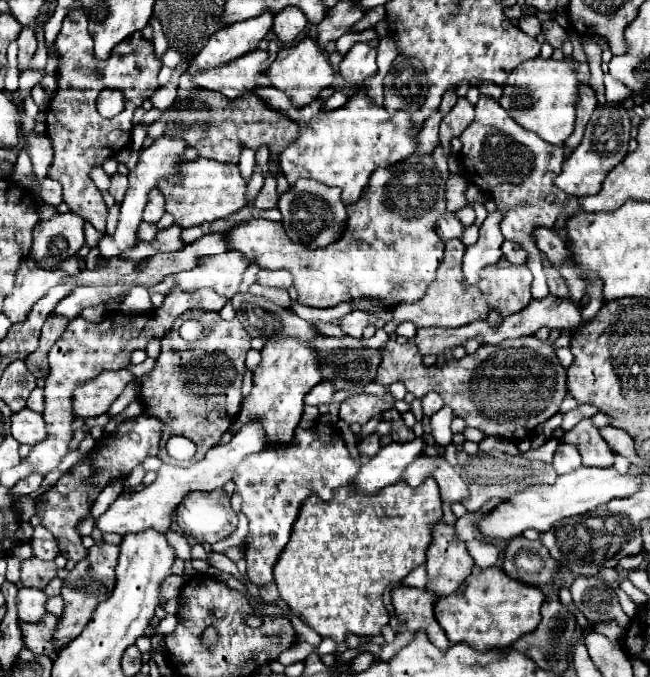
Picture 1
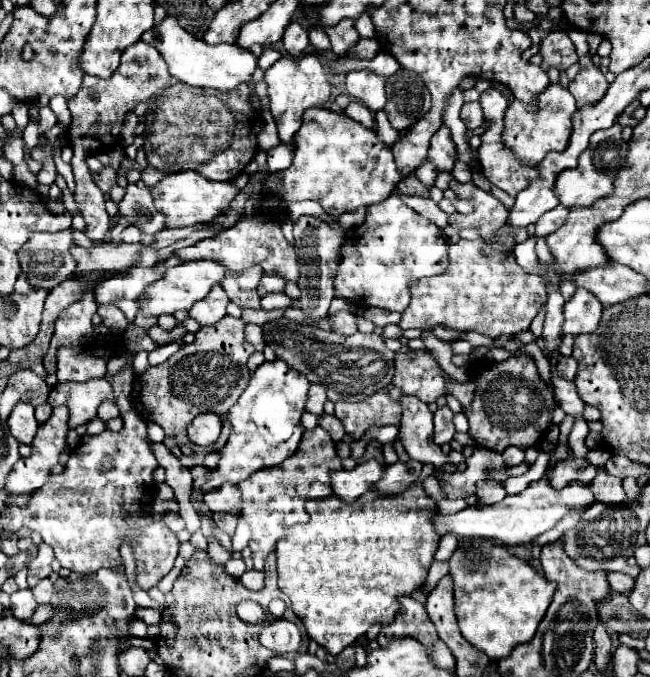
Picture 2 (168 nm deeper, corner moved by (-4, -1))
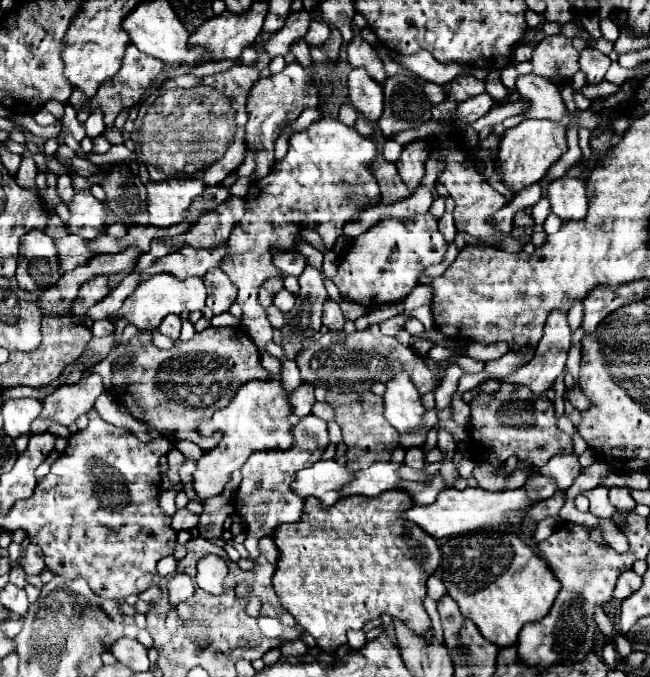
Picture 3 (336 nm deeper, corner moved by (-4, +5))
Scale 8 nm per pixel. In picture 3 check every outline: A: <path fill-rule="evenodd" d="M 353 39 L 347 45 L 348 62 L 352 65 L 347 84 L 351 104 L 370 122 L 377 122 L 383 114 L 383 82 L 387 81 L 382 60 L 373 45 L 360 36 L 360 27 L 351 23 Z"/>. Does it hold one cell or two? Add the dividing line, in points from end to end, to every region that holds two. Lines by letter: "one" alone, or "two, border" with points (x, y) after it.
A: two, border (352, 68), (361, 67), (371, 78), (374, 78), (380, 84)

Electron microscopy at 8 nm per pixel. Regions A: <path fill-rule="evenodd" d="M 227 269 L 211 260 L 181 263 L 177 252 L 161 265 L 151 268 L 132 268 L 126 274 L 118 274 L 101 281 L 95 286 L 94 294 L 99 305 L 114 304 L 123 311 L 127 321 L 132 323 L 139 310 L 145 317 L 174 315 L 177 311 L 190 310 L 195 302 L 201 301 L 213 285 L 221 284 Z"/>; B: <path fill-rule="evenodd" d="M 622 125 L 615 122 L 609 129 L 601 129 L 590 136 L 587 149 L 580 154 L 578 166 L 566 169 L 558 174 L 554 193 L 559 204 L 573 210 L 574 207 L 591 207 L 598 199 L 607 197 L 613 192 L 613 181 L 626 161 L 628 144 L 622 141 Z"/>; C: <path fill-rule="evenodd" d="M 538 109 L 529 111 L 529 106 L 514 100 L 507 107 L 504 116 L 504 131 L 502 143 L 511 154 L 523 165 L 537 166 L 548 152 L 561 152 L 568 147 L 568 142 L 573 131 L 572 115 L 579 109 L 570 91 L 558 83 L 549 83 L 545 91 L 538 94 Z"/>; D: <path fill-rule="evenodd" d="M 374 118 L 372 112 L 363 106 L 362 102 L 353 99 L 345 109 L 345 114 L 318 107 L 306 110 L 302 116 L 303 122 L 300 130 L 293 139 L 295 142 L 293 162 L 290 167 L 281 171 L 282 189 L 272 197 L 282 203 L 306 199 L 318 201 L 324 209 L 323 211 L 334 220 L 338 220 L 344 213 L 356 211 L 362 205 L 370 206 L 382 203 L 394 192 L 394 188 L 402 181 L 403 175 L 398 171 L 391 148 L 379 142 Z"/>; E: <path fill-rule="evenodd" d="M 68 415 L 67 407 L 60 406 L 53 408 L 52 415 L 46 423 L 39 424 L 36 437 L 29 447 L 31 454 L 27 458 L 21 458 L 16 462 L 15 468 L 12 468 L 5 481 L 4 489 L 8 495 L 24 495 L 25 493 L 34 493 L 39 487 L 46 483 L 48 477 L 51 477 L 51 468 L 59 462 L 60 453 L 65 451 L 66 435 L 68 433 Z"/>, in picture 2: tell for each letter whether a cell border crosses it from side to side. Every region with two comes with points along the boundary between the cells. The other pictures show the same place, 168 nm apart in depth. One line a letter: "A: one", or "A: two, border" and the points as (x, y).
A: two, border (181, 263), (169, 266), (137, 297), (137, 307), (139, 309)
B: one
C: one
D: two, border (345, 114), (366, 127), (374, 129)
E: one

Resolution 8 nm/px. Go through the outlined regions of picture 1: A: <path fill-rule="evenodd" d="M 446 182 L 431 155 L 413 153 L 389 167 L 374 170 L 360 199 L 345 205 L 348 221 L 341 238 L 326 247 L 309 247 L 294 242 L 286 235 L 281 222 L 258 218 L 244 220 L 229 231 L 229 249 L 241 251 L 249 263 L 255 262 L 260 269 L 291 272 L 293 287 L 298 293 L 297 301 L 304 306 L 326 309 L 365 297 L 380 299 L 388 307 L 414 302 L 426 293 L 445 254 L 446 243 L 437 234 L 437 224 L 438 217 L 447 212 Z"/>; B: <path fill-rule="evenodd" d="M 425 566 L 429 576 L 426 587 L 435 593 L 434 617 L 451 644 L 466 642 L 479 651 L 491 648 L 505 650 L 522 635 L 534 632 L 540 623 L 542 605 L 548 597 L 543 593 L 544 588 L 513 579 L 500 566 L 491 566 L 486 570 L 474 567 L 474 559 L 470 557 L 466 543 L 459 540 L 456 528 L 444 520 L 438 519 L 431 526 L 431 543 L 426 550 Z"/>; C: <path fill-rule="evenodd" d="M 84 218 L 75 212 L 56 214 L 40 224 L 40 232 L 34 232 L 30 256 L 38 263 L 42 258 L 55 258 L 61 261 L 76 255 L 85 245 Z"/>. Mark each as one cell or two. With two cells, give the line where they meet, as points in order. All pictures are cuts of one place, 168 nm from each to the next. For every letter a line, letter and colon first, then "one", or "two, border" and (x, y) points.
A: one
B: two, border (473, 566), (455, 590), (435, 599)
C: one

